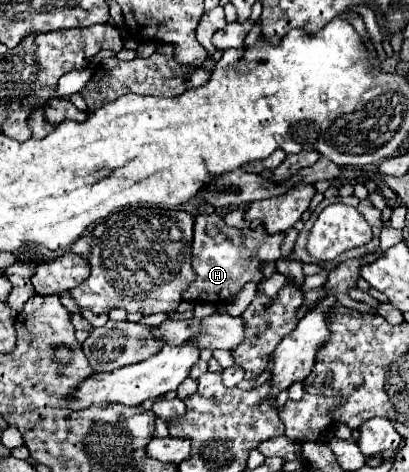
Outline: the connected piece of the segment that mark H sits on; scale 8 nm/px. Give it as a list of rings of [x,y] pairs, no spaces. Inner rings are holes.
[[[200,214],[194,218],[194,244],[192,244],[192,268],[196,280],[184,290],[182,298],[188,302],[210,302],[222,304],[230,302],[246,282],[262,280],[262,268],[268,262],[276,262],[280,254],[282,234],[268,236],[264,226],[254,230],[244,228],[236,230],[224,224],[224,218],[218,214]]]

